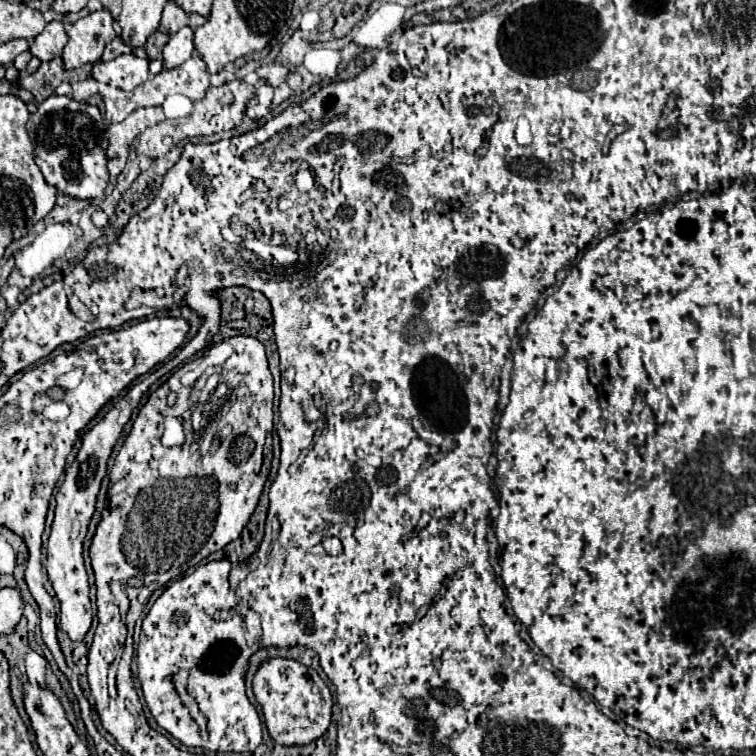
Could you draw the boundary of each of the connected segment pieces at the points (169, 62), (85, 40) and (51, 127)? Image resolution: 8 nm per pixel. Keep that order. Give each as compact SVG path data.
M184 26L174 36L170 36L170 42L164 46L164 68L176 68L182 62L186 62L192 56L194 50L194 32L190 26Z
M108 10L90 12L88 16L84 16L84 18L80 18L78 22L74 22L74 24L66 30L66 34L68 34L68 44L66 44L64 50L62 50L64 68L70 70L70 68L80 68L82 64L88 64L88 62L90 62L90 64L98 62L98 60L102 58L104 46L116 36L112 24L114 24L114 18L110 16Z
M48 96L28 120L28 136L34 144L34 160L48 184L72 198L102 198L108 186L106 148L108 138L102 130L102 116L96 106L76 102L70 96Z

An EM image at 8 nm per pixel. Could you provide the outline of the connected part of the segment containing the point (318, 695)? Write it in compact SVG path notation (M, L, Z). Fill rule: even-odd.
M274 658L260 666L254 676L254 696L262 706L264 724L274 742L282 746L306 746L322 738L332 718L332 696L314 668L296 660Z

